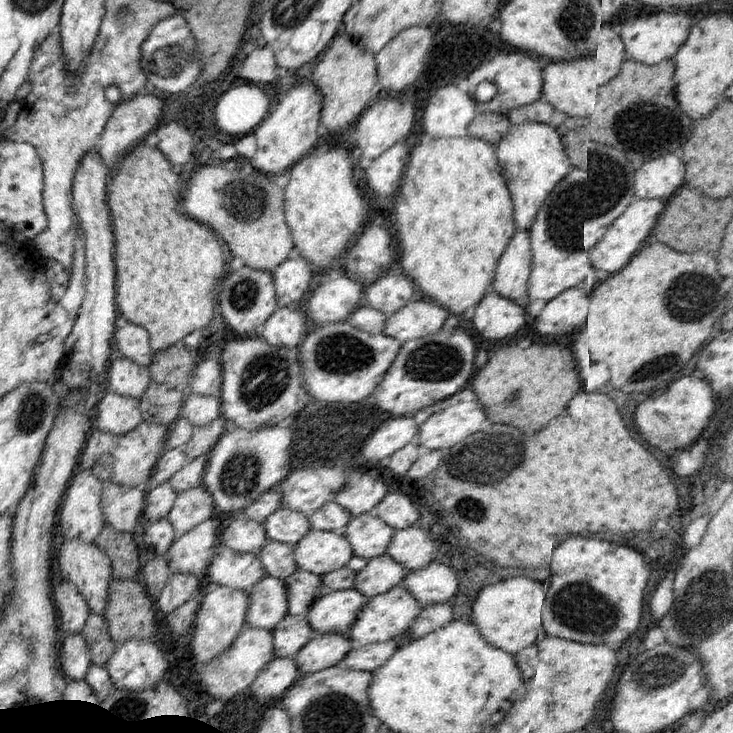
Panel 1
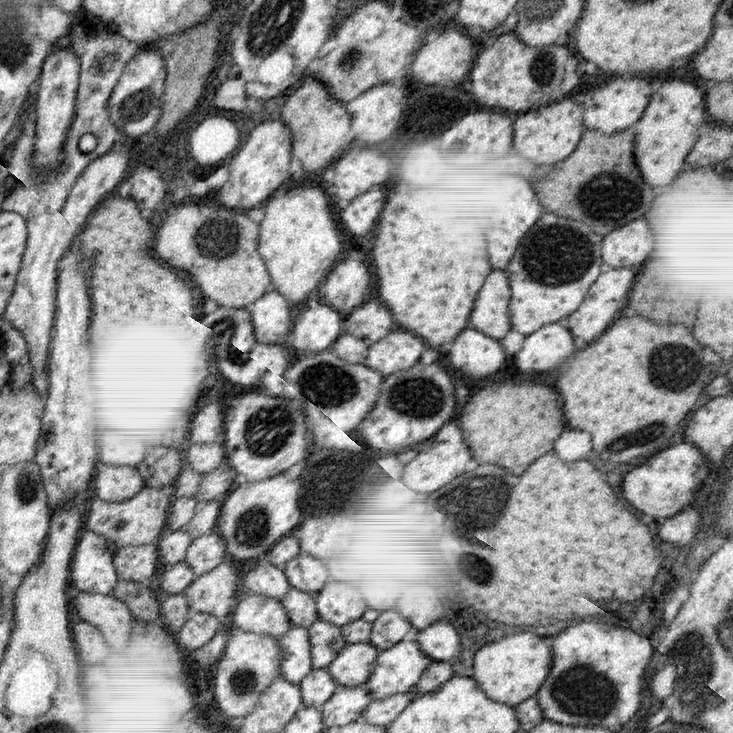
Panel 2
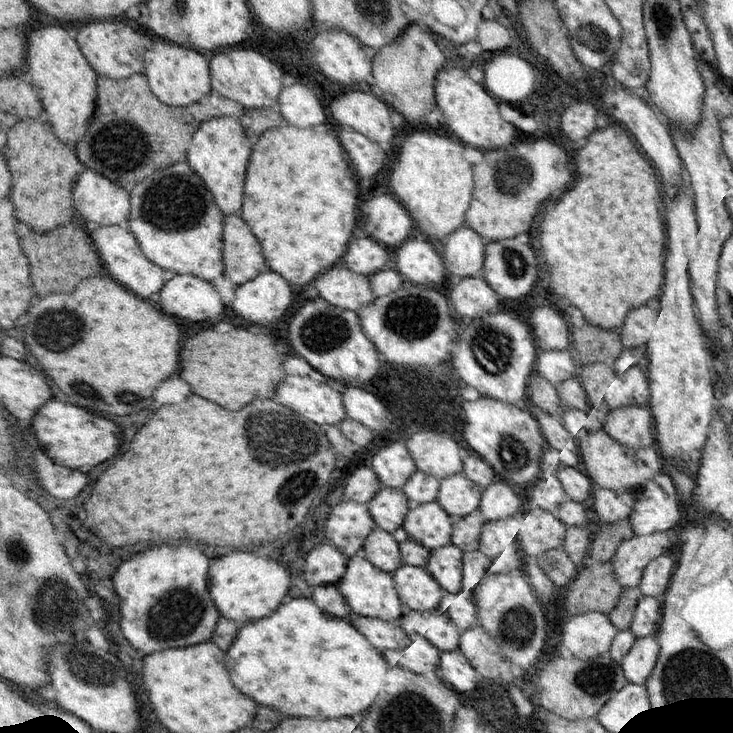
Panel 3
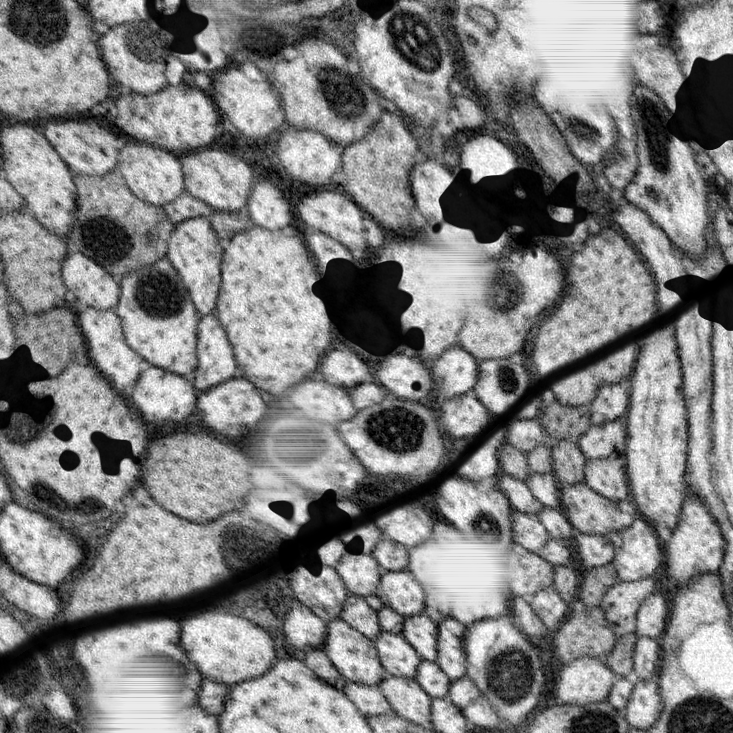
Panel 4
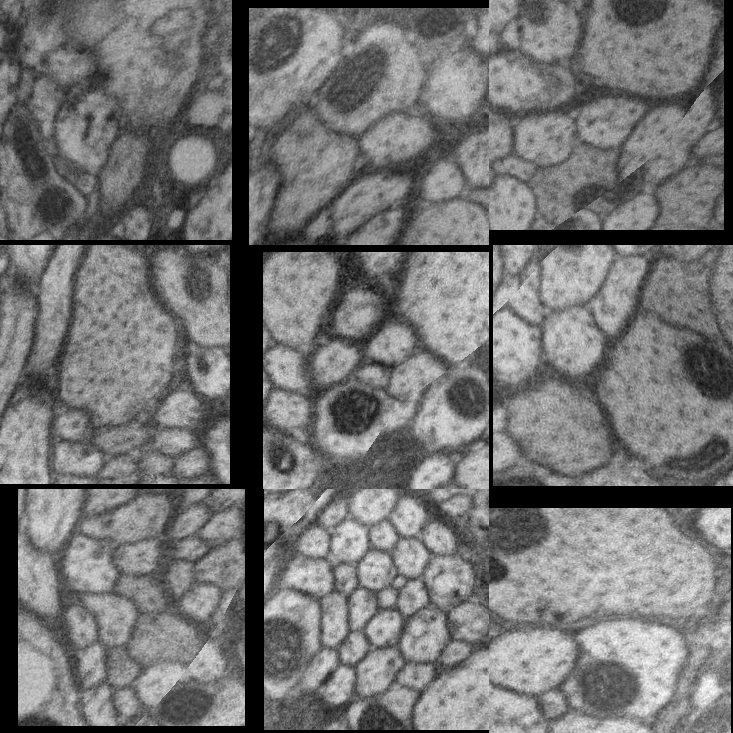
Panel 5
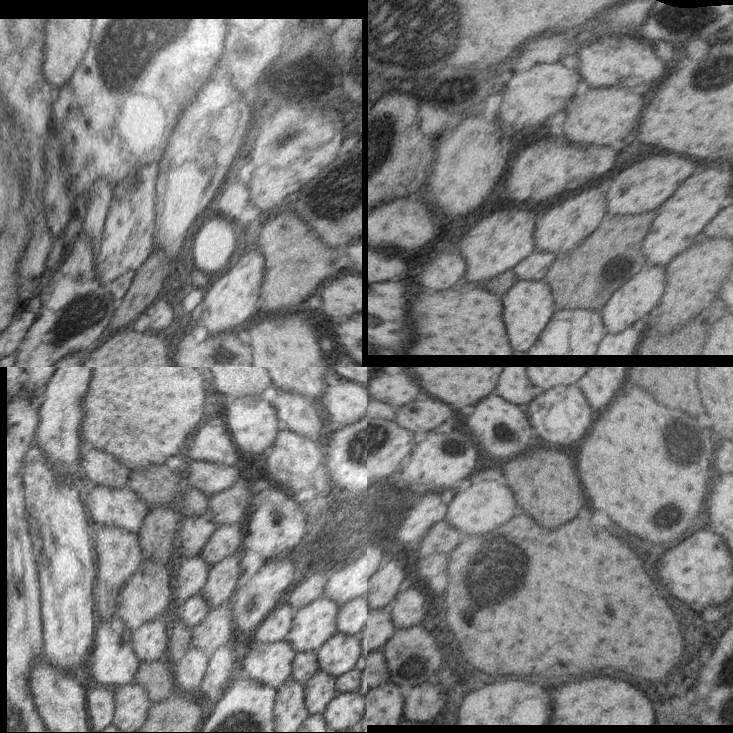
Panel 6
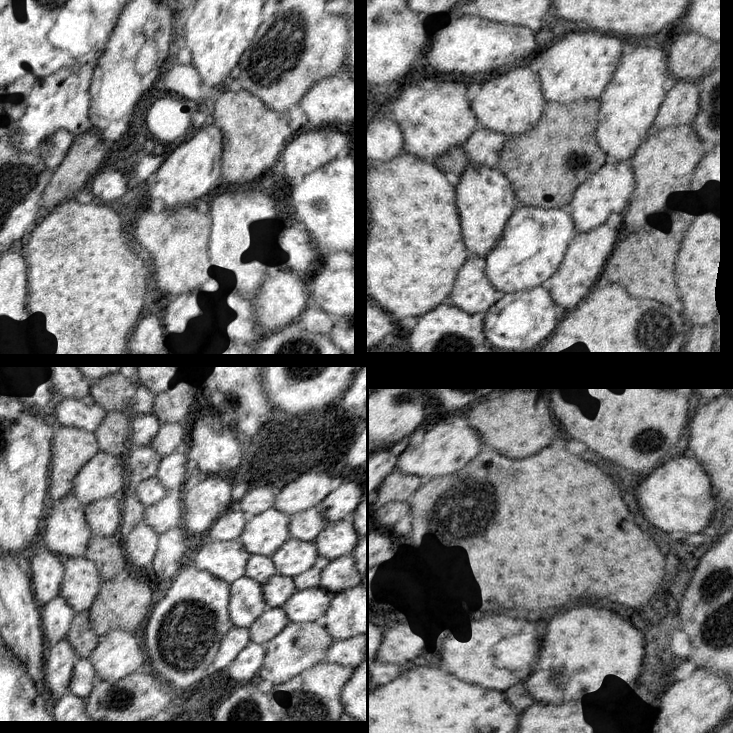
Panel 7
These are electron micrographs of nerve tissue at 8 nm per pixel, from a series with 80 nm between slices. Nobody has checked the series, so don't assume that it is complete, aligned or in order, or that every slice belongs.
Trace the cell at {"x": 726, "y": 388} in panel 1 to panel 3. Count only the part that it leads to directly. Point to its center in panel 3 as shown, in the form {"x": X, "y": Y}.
{"x": 22, "y": 388}

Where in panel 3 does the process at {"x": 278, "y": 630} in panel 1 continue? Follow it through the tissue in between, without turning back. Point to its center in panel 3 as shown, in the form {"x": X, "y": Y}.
{"x": 440, "y": 631}

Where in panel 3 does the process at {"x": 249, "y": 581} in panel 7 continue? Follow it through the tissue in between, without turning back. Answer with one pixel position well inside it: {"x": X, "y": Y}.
{"x": 460, "y": 606}

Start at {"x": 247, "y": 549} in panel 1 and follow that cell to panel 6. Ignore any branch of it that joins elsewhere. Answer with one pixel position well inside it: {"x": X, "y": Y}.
{"x": 276, "y": 626}

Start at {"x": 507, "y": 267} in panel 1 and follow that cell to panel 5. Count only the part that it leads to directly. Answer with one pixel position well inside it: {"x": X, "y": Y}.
{"x": 524, "y": 294}

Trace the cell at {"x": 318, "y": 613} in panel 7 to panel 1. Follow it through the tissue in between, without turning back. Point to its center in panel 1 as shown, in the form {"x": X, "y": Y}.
{"x": 334, "y": 613}

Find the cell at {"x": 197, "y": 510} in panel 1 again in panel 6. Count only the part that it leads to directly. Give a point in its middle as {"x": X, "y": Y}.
{"x": 224, "y": 580}

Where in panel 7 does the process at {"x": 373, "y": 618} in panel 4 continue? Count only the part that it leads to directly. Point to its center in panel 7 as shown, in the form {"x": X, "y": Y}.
{"x": 339, "y": 575}

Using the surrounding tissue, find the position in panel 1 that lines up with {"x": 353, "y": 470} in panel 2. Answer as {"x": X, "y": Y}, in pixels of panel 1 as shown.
{"x": 348, "y": 423}

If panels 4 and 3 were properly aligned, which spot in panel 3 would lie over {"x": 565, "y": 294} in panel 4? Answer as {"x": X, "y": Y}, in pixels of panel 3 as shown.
{"x": 570, "y": 185}

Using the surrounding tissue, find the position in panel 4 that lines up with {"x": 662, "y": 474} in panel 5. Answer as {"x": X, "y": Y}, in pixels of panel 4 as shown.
{"x": 103, "y": 518}

